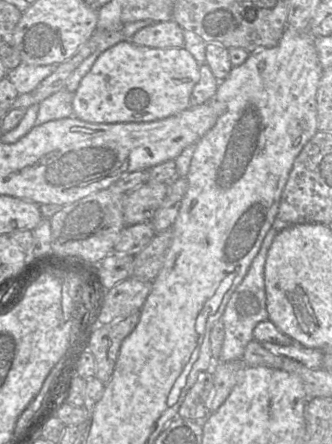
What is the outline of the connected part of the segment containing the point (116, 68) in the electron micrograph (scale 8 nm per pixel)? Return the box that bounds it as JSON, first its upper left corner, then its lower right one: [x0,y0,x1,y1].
[72,40,200,124]

